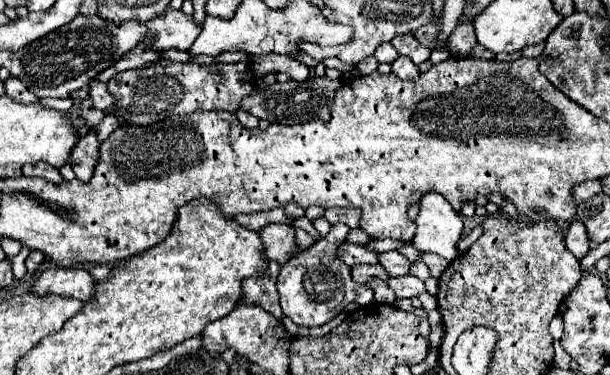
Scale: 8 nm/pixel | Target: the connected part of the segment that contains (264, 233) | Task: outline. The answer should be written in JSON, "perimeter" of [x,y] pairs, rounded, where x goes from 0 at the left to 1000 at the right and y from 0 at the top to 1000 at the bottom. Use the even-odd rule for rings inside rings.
{"perimeter":[[[448,595],[425,616],[431,648],[434,648],[434,680],[454,701],[470,701],[484,669],[484,611],[477,600]]]}

